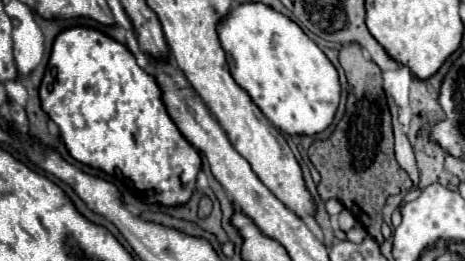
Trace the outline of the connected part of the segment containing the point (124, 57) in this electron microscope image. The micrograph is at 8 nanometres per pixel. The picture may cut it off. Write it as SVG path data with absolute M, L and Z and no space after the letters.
M75 26L61 32L55 38L39 92L45 114L59 126L65 146L77 162L119 180L131 180L135 190L141 192L143 198L151 204L183 206L191 198L195 190L195 178L201 170L199 152L181 136L177 126L171 122L165 104L161 102L161 90L157 82L151 74L137 66L127 46L111 40L109 36L93 28Z

